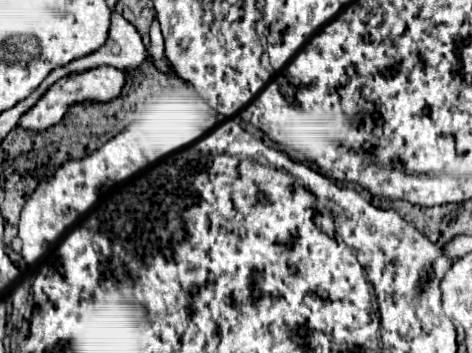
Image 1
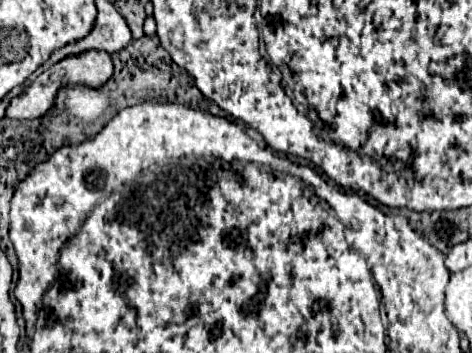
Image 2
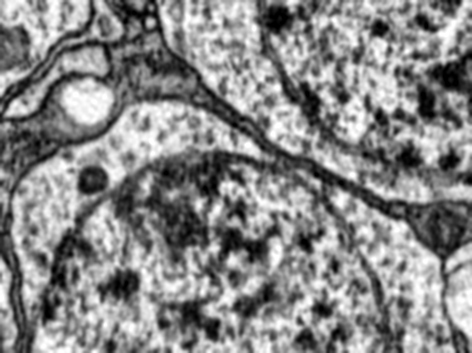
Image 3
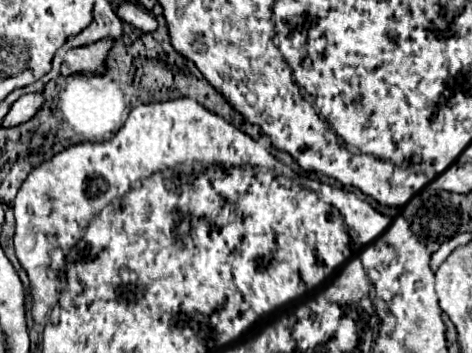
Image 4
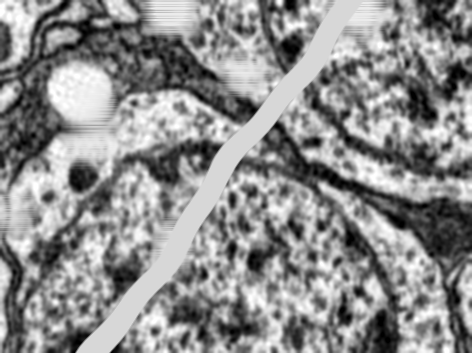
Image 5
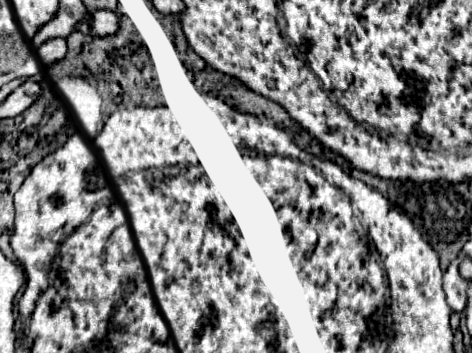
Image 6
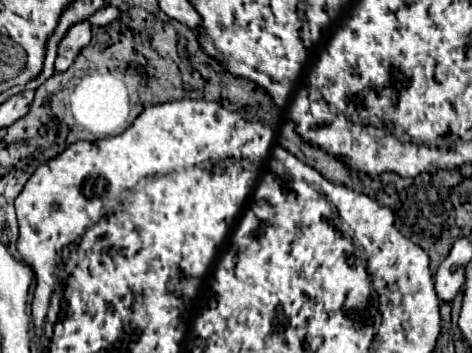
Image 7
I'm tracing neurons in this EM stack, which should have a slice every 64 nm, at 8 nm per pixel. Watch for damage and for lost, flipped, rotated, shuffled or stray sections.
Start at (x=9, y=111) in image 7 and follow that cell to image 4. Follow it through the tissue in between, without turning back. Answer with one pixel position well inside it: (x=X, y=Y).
(x=25, y=108)

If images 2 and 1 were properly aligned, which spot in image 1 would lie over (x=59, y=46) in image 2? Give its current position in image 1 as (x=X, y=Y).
(x=67, y=56)

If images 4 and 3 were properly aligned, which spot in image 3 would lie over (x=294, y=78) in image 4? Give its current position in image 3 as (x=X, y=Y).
(x=286, y=69)

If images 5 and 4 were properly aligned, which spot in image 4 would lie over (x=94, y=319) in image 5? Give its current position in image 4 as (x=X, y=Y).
(x=113, y=336)

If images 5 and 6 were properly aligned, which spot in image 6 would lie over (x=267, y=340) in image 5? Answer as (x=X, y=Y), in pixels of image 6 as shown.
(x=239, y=342)

